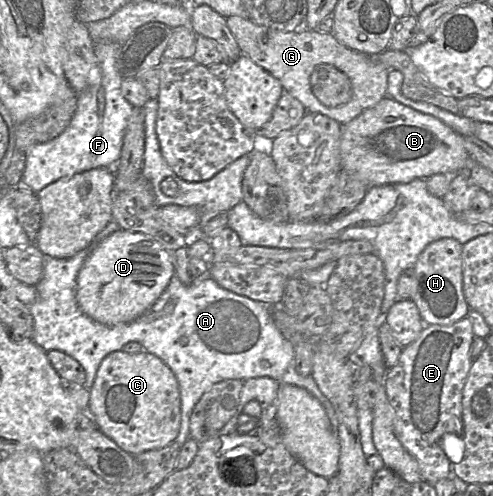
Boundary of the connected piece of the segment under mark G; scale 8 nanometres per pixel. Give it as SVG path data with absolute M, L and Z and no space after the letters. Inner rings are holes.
M230 16L226 18L226 23L235 37L241 53L277 78L283 90L299 100L307 112L323 114L342 126L387 96L389 69L378 62L373 62L370 55L349 49L340 43L331 32L323 33L307 29L305 26L292 32L280 31L258 25L249 18L240 16ZM322 63L335 66L349 77L352 85L352 96L346 104L329 108L313 94L310 76L314 68Z

